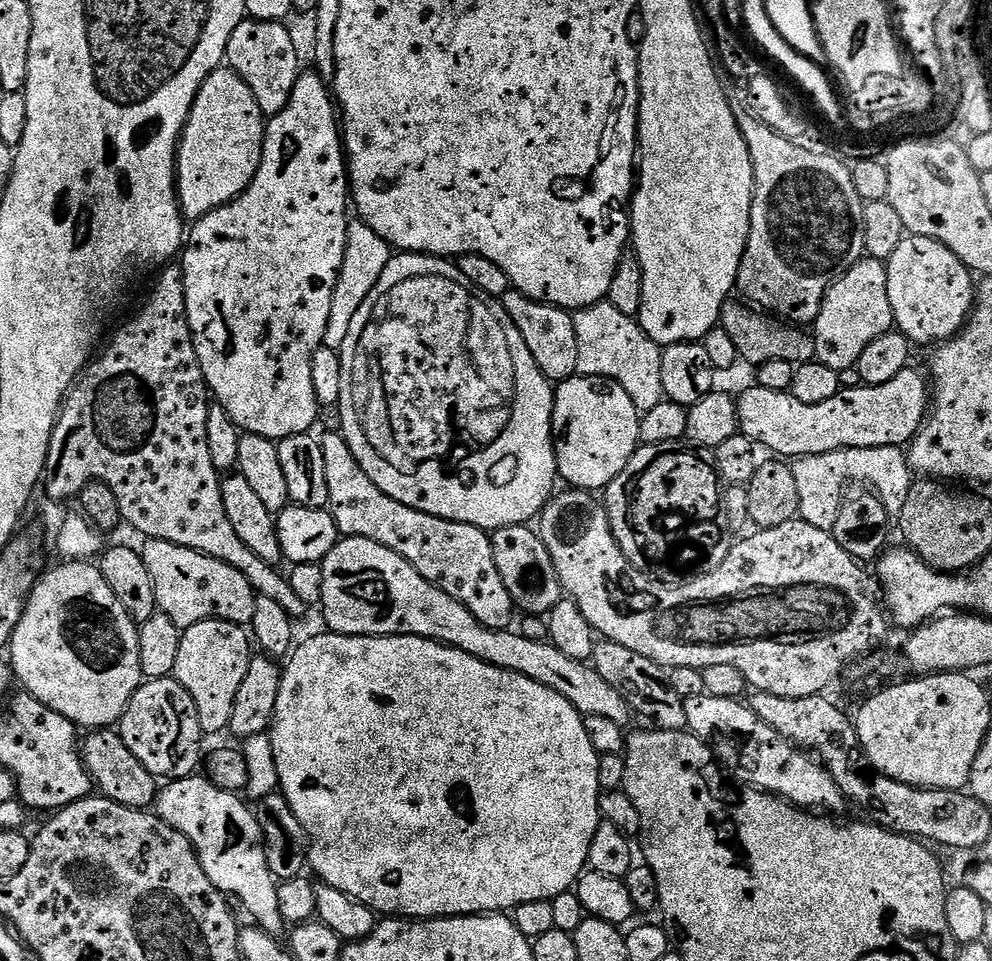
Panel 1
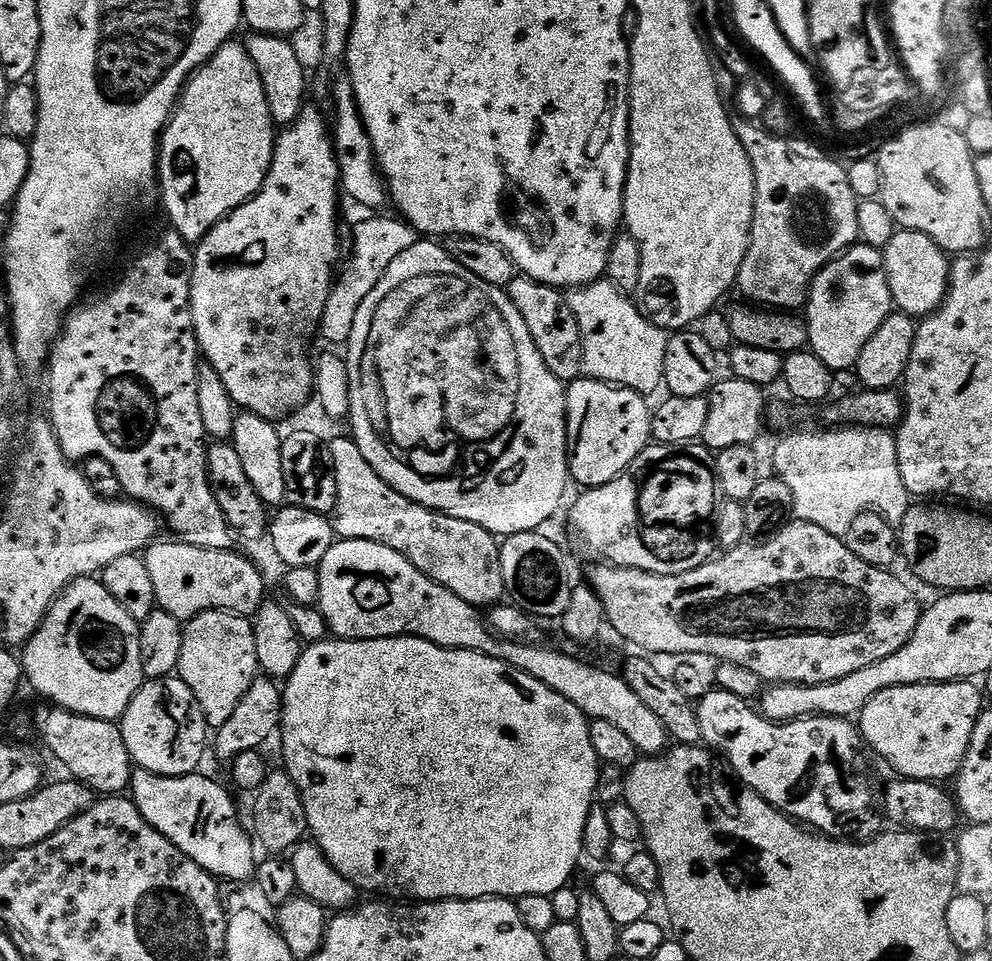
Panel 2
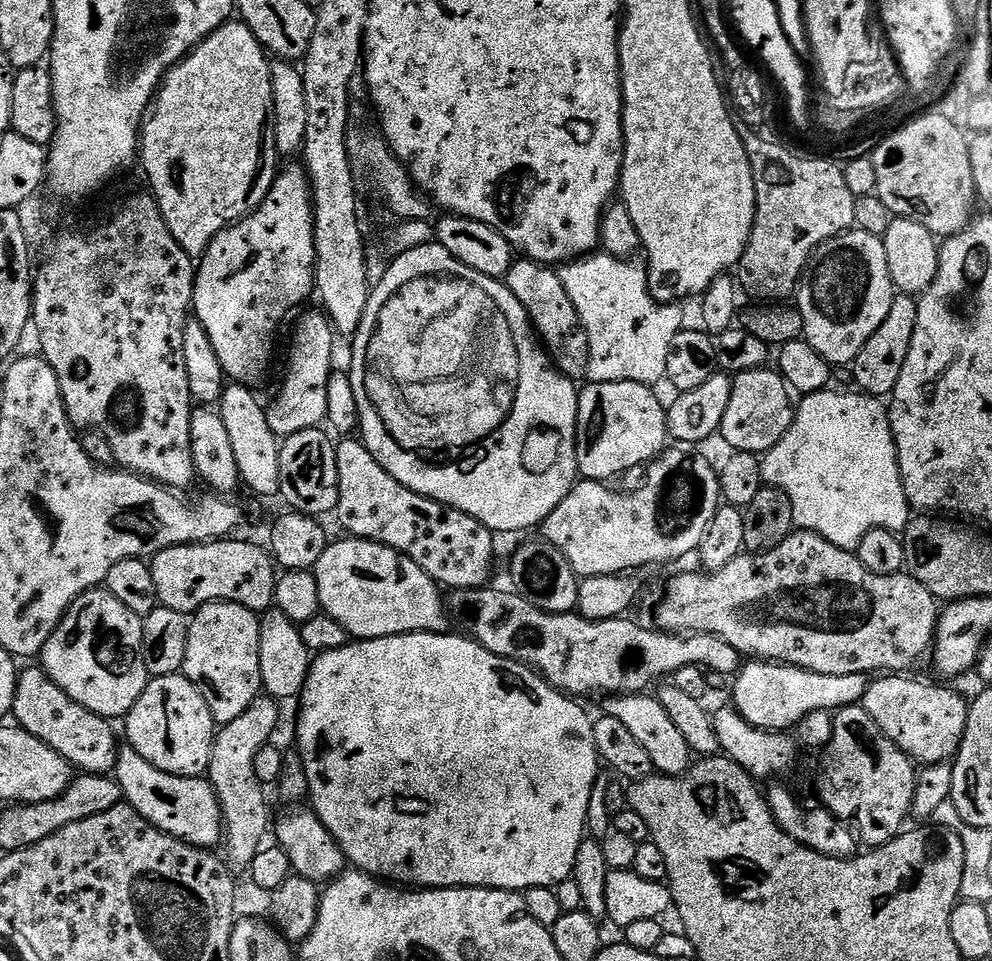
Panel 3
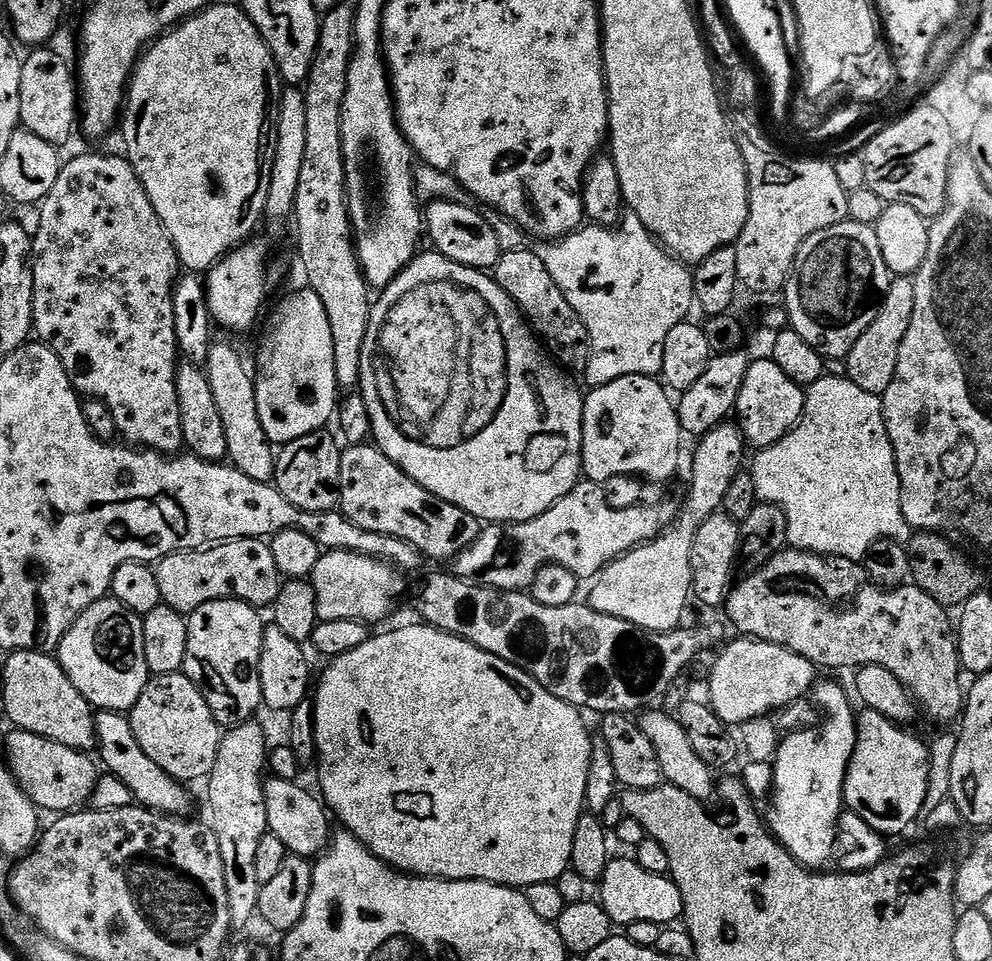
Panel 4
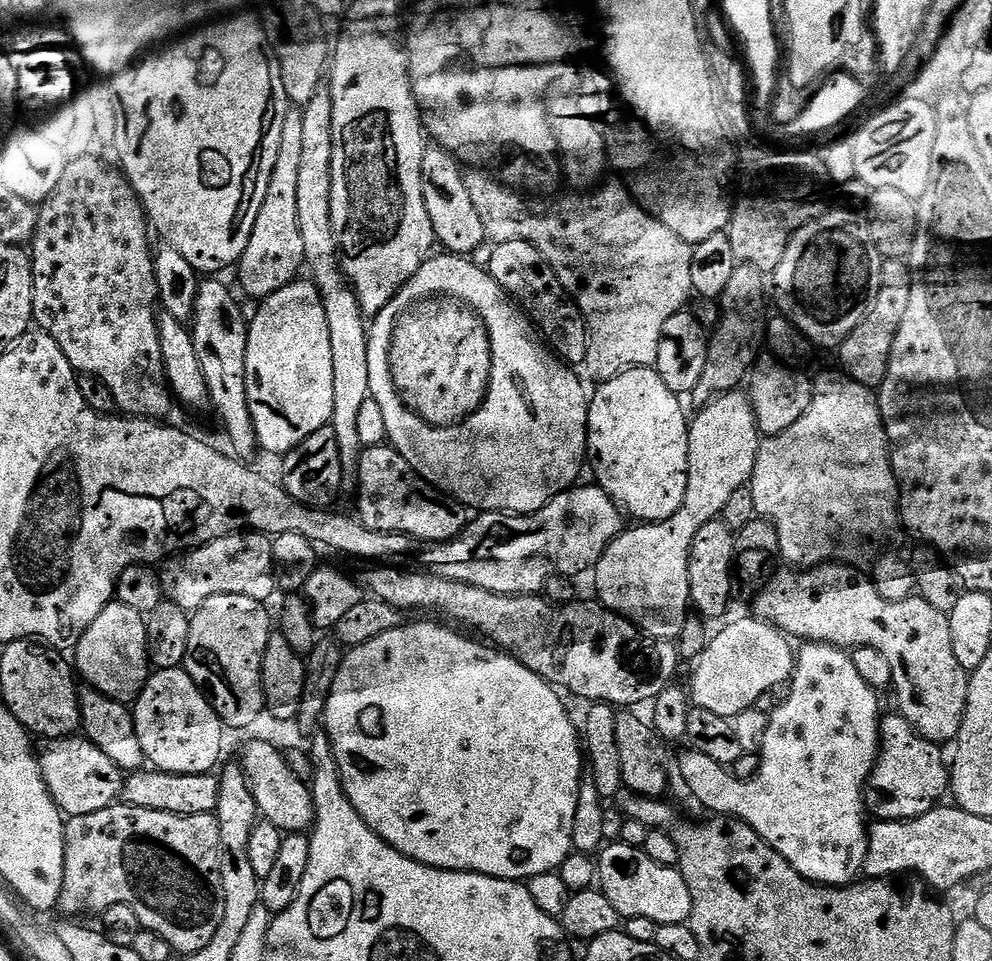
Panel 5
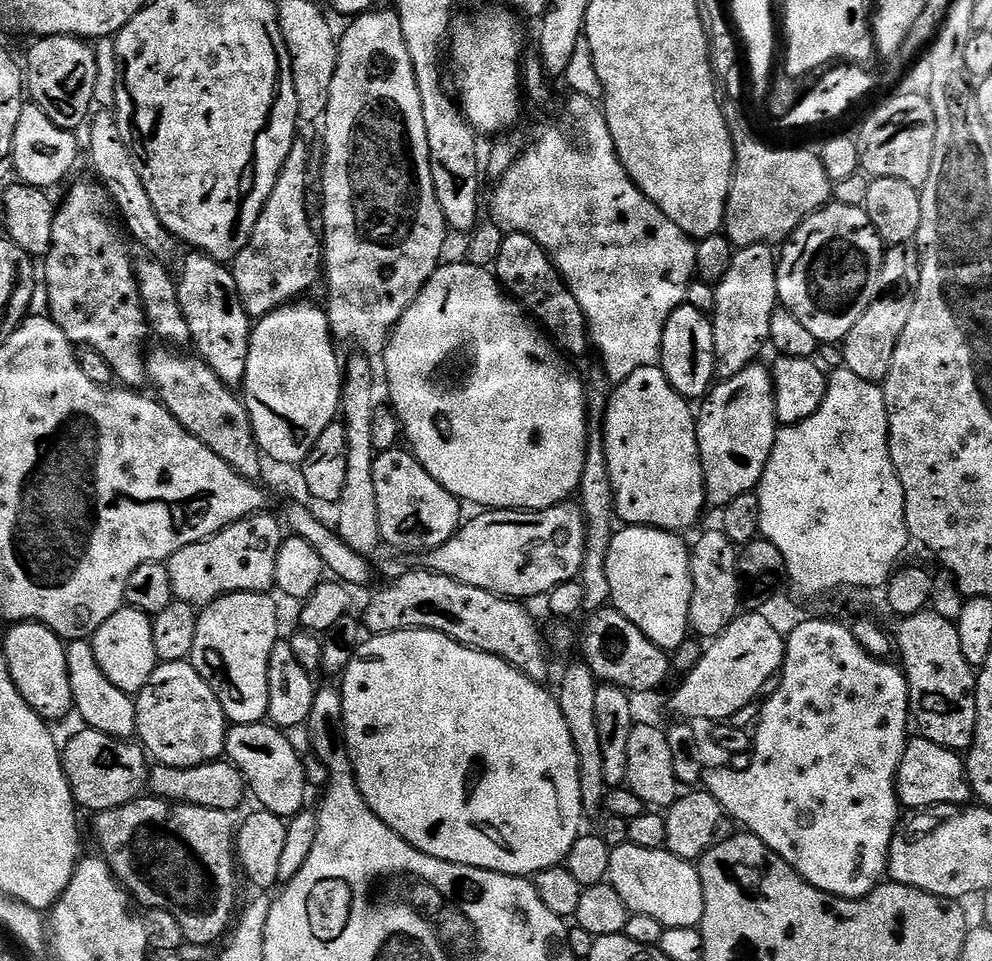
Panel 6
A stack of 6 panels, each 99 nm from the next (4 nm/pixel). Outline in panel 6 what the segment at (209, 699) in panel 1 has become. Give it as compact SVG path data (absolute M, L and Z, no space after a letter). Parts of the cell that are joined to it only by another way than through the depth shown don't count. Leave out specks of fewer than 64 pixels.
M235 592L207 605L196 617L198 634L194 634L194 650L190 662L198 670L198 674L206 678L210 690L214 690L222 706L224 715L233 725L259 724L268 715L270 654L281 635L280 616L276 613L276 604L272 598L271 595L262 592Z

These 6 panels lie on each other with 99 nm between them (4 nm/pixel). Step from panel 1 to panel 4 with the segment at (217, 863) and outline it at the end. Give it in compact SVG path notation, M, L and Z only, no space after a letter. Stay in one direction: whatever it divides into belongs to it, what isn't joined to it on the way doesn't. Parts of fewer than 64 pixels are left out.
M103 710L96 712L96 743L101 756L99 759L102 764L104 759L104 764L108 767L105 769L111 775L122 778L126 786L130 786L137 805L161 814L171 814L177 818L187 813L184 812L188 808L188 792L184 789L187 787L172 776L167 776L162 766L158 766L158 762L151 760L146 750L142 750L142 746L138 746L138 738L134 738L132 721L125 713Z

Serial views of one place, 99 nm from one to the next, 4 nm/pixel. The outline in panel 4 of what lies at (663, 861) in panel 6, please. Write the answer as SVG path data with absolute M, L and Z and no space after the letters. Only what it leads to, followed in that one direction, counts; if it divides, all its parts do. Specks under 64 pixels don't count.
M635 858L628 860L609 859L602 878L598 881L600 896L598 903L610 914L613 925L627 926L634 922L654 922L661 926L672 926L683 917L682 894L672 877L650 874L642 870Z

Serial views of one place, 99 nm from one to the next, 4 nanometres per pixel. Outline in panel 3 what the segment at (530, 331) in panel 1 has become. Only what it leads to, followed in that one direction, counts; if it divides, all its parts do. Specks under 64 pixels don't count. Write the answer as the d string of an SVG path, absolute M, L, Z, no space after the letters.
M520 258L510 266L502 282L510 290L510 294L514 294L518 302L522 302L528 321L532 324L532 331L552 364L564 376L577 382L583 381L590 366L590 342L578 318L578 310L574 310L574 302L570 302L570 294L566 294L566 286L562 286L559 271L555 267L539 264L537 260Z

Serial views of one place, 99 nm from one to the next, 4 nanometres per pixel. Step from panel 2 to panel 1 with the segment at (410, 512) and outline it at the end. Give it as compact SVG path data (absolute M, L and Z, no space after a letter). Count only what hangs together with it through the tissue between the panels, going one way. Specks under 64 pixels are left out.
M339 431L321 435L319 441L322 458L326 458L326 484L330 486L328 508L341 537L370 538L370 542L378 542L394 550L394 554L406 558L406 562L410 562L426 582L450 594L454 602L462 602L462 606L466 606L482 626L499 632L513 627L514 605L510 590L506 590L506 582L502 582L502 574L498 574L492 538L485 529L438 518L434 514L402 506L402 502L394 502L390 494L382 494L382 490L366 478L366 470L358 466Z

